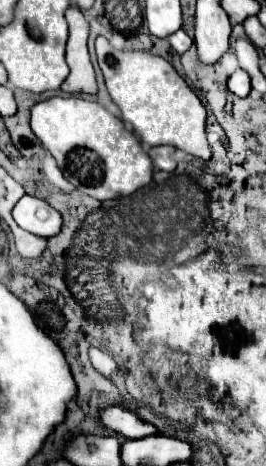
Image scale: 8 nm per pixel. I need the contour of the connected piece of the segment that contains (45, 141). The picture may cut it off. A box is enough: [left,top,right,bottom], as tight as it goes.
[32,98,152,200]

